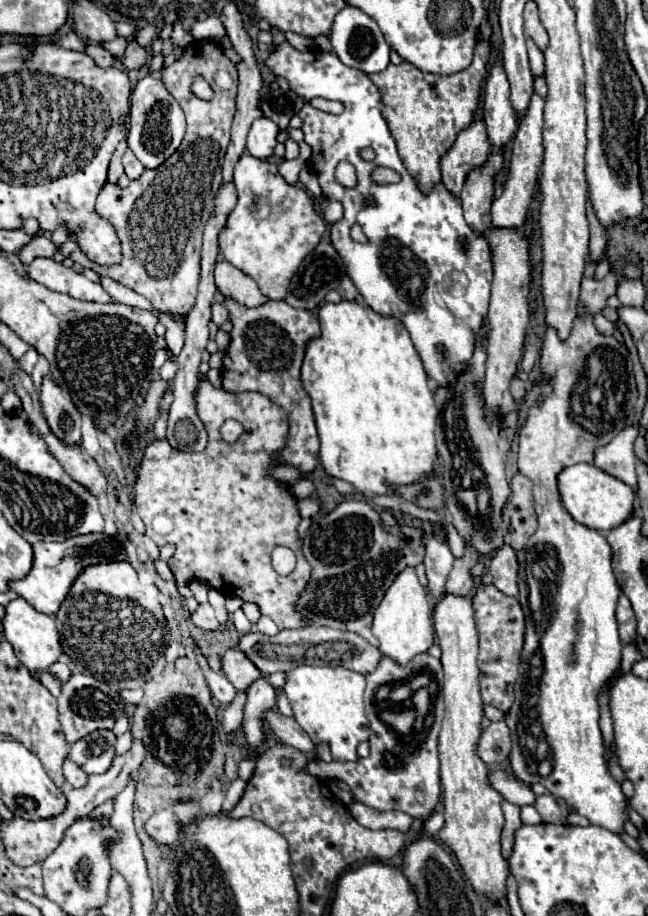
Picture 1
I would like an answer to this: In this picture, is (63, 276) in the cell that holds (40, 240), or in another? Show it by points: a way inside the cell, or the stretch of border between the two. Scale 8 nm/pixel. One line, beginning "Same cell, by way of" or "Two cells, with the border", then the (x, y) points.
Two cells, with the border (26, 266), (28, 264), (31, 264), (32, 260), (36, 259), (37, 257), (53, 258)

